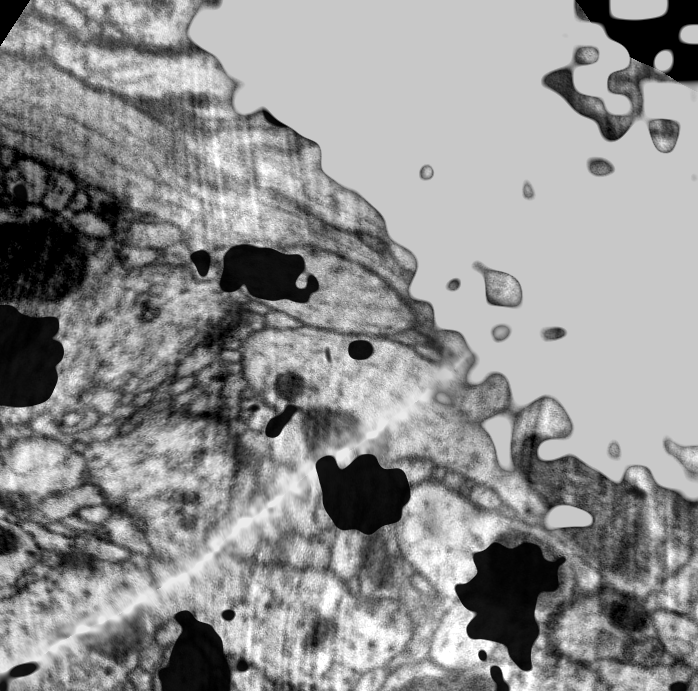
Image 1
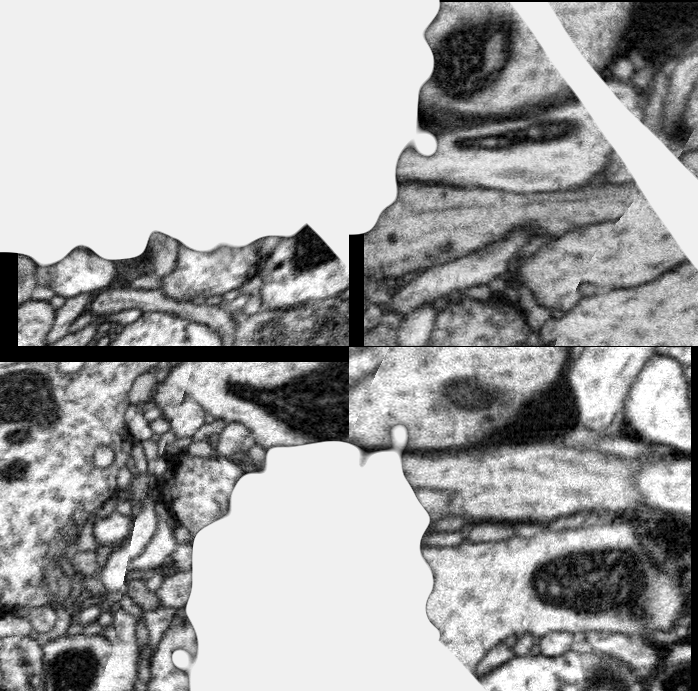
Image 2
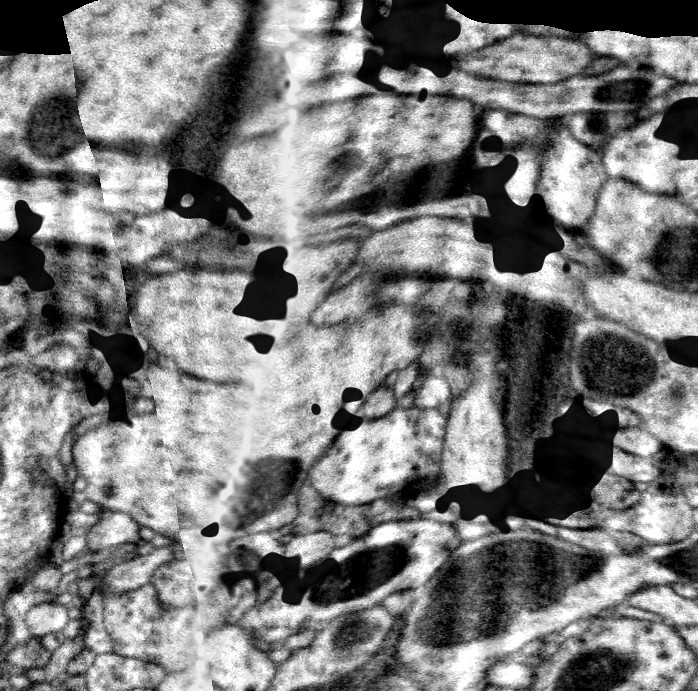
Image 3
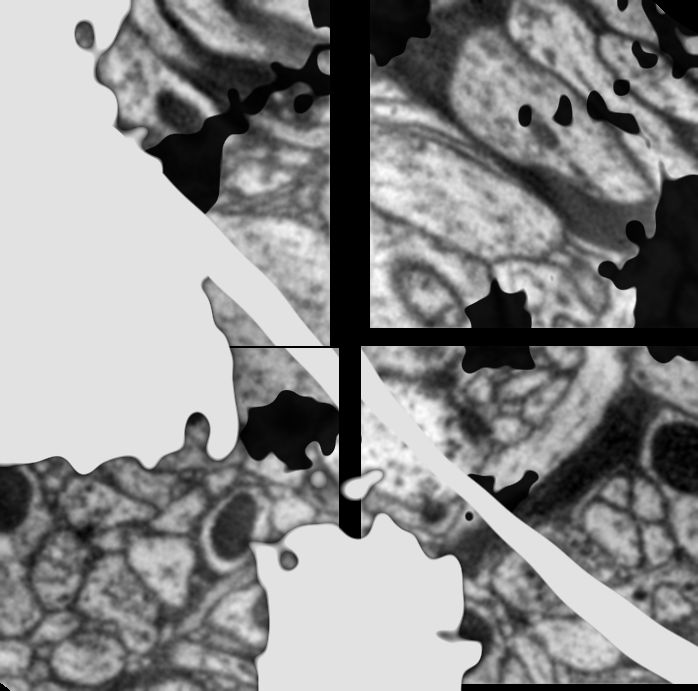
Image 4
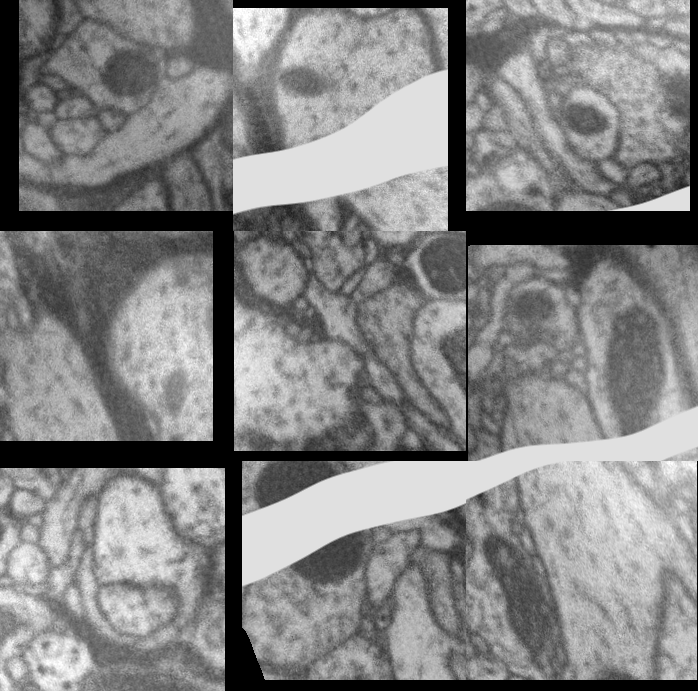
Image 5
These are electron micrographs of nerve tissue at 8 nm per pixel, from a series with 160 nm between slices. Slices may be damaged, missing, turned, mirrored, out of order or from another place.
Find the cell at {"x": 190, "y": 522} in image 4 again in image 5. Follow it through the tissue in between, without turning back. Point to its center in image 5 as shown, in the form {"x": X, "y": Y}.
{"x": 488, "y": 673}

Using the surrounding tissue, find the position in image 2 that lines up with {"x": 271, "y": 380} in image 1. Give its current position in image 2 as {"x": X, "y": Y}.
{"x": 230, "y": 386}

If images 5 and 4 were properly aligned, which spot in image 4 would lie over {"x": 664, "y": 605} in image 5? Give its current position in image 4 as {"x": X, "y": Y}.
{"x": 318, "y": 283}

